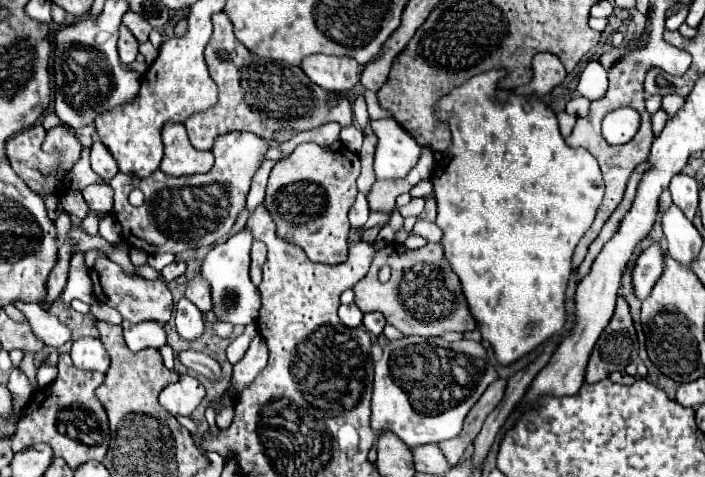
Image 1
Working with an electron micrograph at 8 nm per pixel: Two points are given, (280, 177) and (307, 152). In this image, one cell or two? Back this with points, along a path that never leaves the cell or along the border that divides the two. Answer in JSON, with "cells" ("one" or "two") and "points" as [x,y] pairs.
{"cells":"one","points":[[299,171]]}

